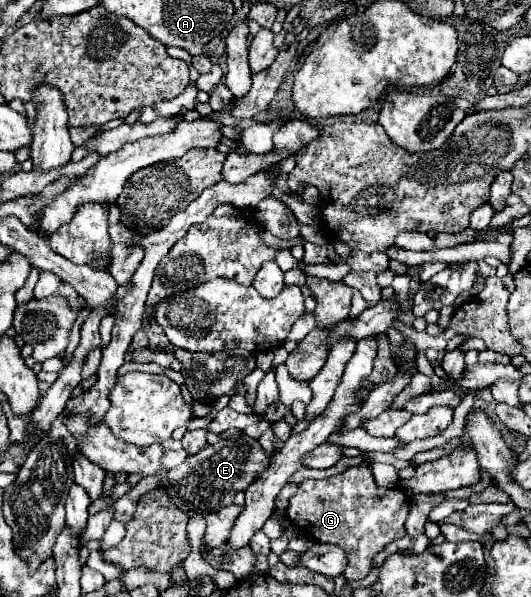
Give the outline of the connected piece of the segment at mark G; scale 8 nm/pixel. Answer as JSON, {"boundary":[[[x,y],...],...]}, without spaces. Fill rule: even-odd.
{"boundary":[[[359,463],[355,467],[345,469],[339,475],[333,475],[329,479],[321,481],[303,481],[297,489],[297,493],[289,499],[287,517],[295,523],[295,527],[301,531],[301,535],[311,537],[317,543],[331,543],[345,551],[347,555],[347,569],[343,571],[343,577],[347,581],[359,581],[365,579],[367,573],[373,569],[373,559],[379,551],[383,551],[391,541],[401,539],[405,535],[405,519],[409,513],[409,497],[401,489],[389,489],[383,499],[375,497],[377,485],[371,473],[369,463]]]}

